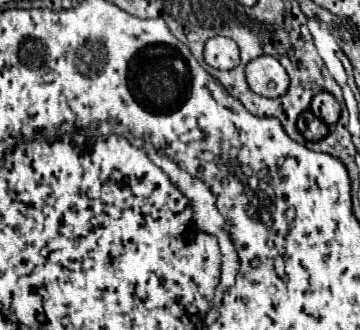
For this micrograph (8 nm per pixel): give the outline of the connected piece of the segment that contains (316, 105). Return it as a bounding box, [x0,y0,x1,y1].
[310,91,340,125]

